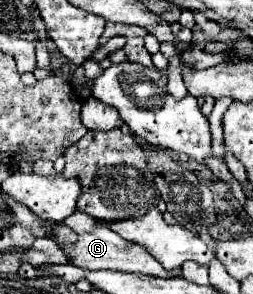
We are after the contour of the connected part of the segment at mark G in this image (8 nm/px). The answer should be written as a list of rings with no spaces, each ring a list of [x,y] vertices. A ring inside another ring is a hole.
[[[75,211],[73,215],[67,217],[67,221],[53,223],[53,221],[43,221],[43,225],[51,231],[55,225],[67,225],[71,231],[77,233],[77,243],[61,243],[57,235],[49,235],[49,239],[57,241],[63,249],[63,253],[69,257],[69,263],[83,267],[83,269],[113,269],[113,271],[127,271],[127,273],[143,273],[143,275],[153,275],[153,277],[169,277],[169,273],[153,259],[145,249],[141,249],[137,243],[121,239],[115,231],[111,231],[105,223],[99,223],[91,215],[85,215],[81,211]]]

